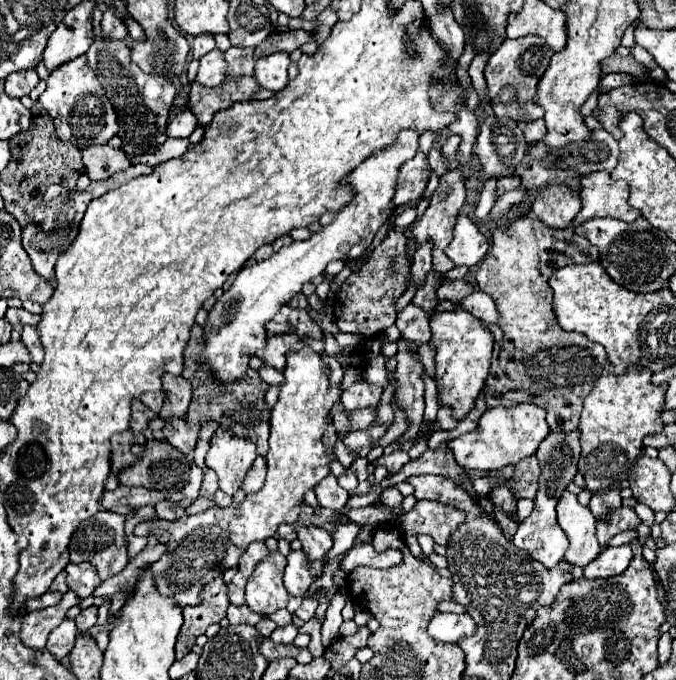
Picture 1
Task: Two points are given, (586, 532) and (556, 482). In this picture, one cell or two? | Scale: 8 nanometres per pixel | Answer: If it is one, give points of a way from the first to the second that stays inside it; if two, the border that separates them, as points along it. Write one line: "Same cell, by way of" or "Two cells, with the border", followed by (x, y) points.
Two cells, with the border (564, 560), (567, 548), (569, 547), (569, 539), (558, 525), (556, 507), (562, 491), (567, 490)

